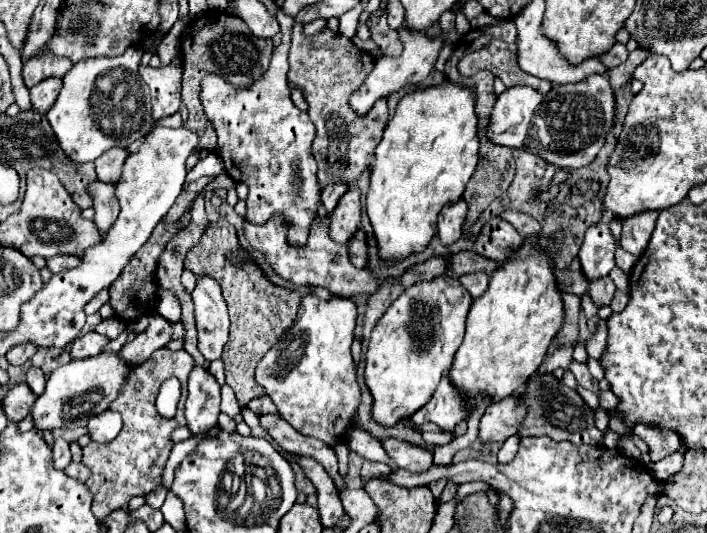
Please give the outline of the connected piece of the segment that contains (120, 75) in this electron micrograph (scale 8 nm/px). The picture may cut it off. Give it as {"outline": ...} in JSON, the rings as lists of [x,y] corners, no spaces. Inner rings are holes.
{"outline":[[[128,48],[122,56],[116,58],[100,58],[100,60],[80,60],[74,64],[68,74],[64,74],[64,86],[54,102],[54,106],[46,112],[46,120],[50,122],[58,146],[72,162],[94,162],[106,150],[120,146],[126,148],[134,140],[146,136],[152,130],[152,114],[150,114],[150,92],[148,86],[138,76],[138,64],[142,58],[142,48]]]}

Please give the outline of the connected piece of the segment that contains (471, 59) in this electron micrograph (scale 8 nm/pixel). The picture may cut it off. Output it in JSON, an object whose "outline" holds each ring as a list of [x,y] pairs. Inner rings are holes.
{"outline":[[[500,39],[494,40],[481,50],[465,55],[459,61],[458,69],[464,77],[470,77],[479,70],[489,70],[504,82],[506,88],[530,86],[540,94],[550,90],[550,82],[528,76],[518,68],[516,42],[508,44]]]}

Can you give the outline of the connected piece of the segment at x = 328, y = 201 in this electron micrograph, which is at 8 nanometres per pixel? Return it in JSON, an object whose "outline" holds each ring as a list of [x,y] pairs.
{"outline":[[[336,182],[336,184],[322,188],[322,202],[328,212],[332,212],[332,208],[336,208],[336,200],[340,200],[340,196],[346,192],[346,188],[348,186],[344,182]]]}

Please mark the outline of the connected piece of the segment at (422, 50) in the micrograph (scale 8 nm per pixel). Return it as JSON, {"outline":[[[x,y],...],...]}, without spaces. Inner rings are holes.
{"outline":[[[400,28],[398,34],[400,34],[400,40],[404,44],[404,52],[398,58],[380,58],[380,60],[376,60],[374,70],[368,74],[368,78],[362,82],[362,86],[356,92],[352,92],[352,96],[350,96],[350,108],[358,116],[366,116],[380,98],[388,98],[390,94],[398,92],[402,86],[422,84],[424,78],[432,72],[432,68],[436,64],[438,52],[442,48],[442,36],[432,40],[432,38],[426,38],[426,34],[416,34],[412,30],[406,30],[406,28]]]}

